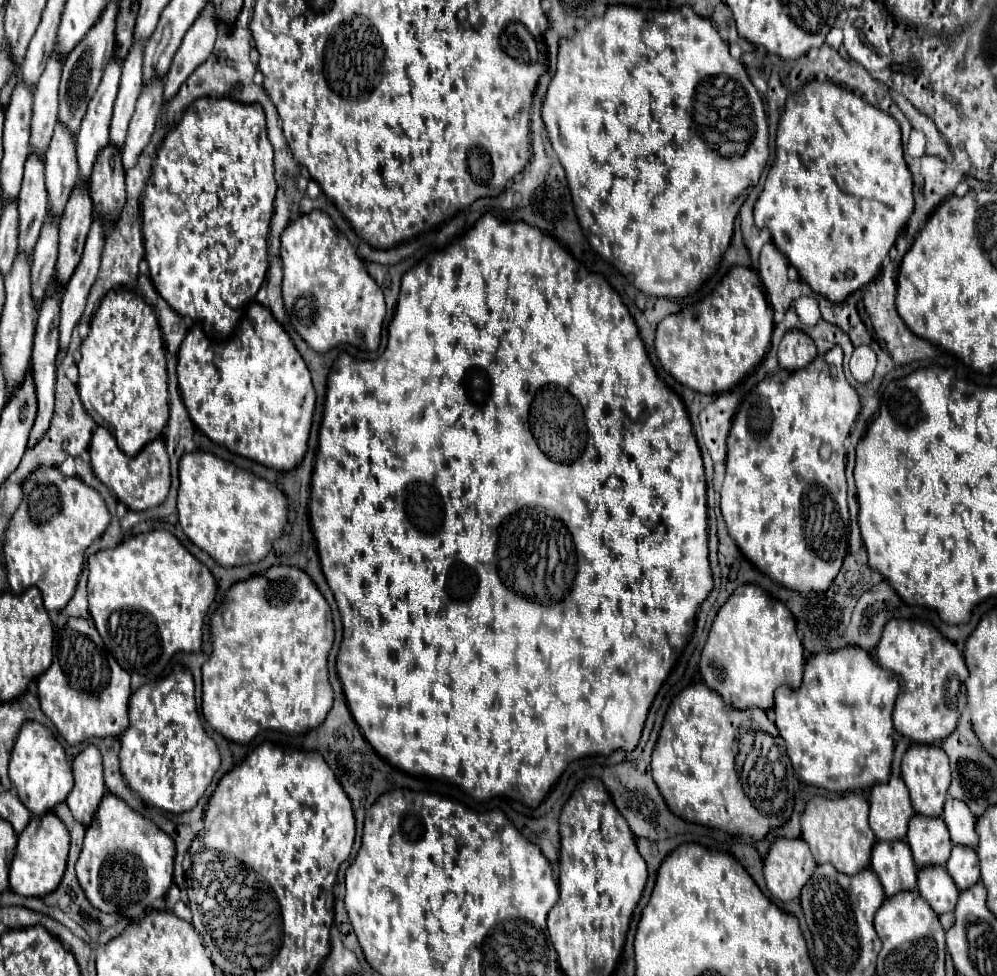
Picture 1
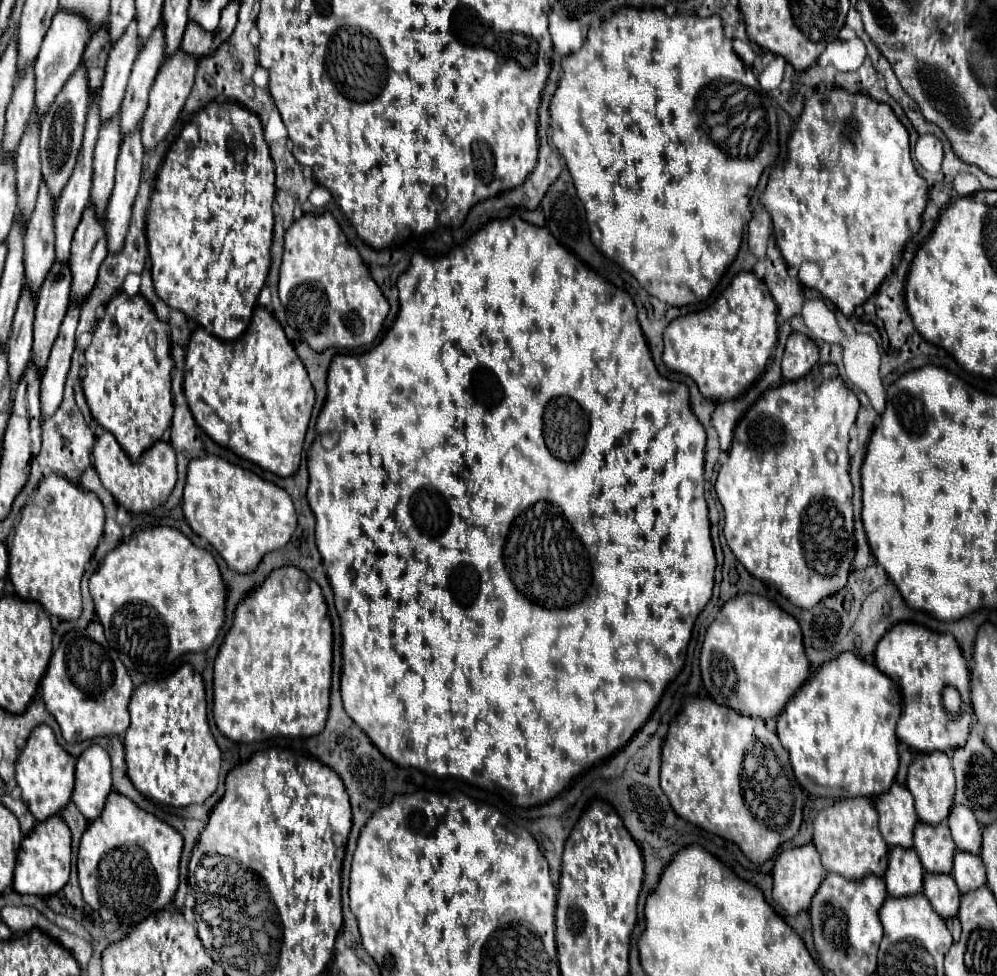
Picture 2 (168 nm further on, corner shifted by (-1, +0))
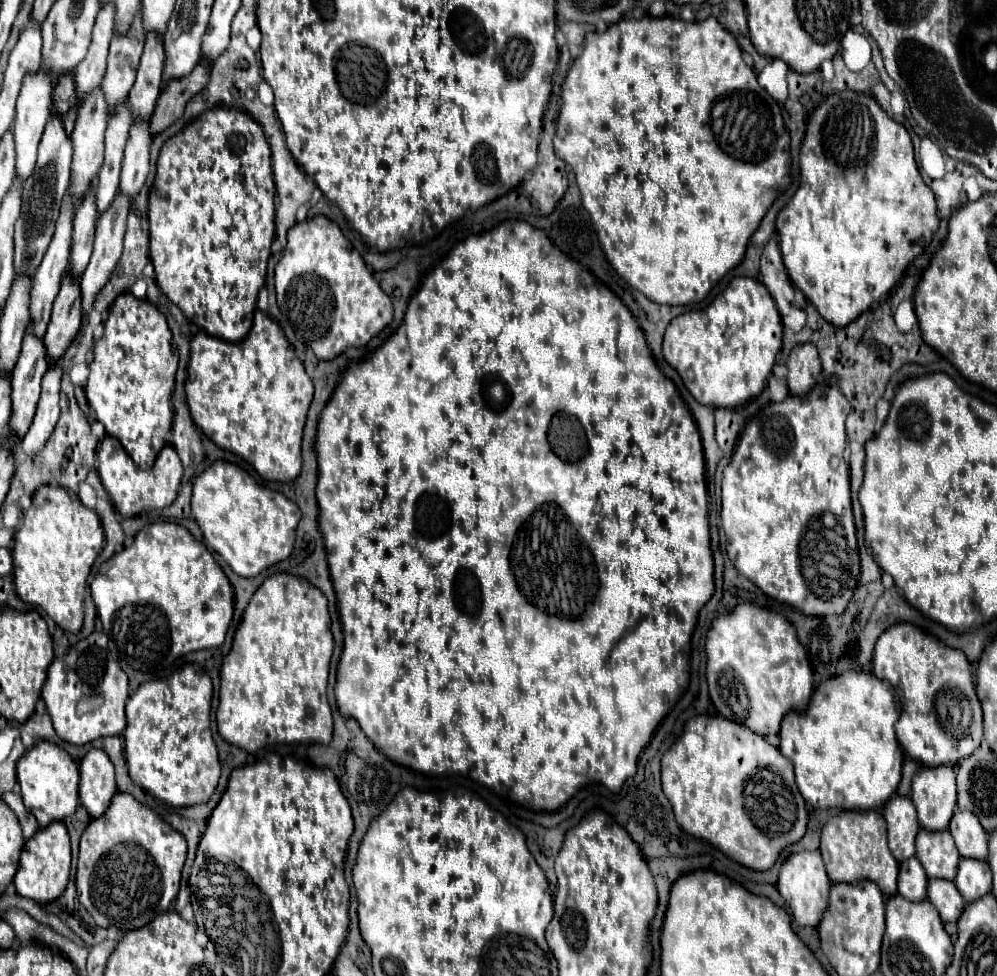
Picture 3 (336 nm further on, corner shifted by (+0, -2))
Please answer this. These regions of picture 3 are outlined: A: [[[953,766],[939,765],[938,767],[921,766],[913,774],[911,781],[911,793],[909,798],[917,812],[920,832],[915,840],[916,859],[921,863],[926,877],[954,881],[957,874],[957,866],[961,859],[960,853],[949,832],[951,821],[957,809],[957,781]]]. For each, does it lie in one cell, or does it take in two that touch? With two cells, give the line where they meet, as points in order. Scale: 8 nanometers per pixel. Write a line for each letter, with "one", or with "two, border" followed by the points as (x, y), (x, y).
A: two, border (921, 828), (932, 830), (948, 828)

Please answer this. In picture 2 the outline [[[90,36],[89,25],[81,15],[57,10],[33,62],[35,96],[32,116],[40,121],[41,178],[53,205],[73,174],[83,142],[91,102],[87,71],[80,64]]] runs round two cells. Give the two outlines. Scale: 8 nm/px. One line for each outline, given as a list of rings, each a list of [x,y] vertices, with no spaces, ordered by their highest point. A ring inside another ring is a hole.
[[[57,10],[33,62],[35,79],[33,118],[41,121],[49,113],[54,99],[57,98],[63,85],[73,75],[77,67],[80,67],[82,55],[84,55],[85,46],[89,42],[90,36],[89,25],[81,15]]]
[[[80,65],[63,85],[54,99],[49,113],[40,121],[40,161],[43,185],[50,193],[52,204],[56,205],[63,188],[73,174],[80,147],[83,142],[86,118],[91,102],[88,90],[88,75],[85,66]]]

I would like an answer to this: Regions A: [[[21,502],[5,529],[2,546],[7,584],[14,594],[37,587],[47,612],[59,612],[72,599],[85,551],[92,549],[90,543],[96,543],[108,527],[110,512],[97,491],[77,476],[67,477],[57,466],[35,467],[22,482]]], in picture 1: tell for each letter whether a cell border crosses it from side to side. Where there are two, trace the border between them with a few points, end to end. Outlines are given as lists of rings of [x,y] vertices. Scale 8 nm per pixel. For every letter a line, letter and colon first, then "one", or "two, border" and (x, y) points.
A: one

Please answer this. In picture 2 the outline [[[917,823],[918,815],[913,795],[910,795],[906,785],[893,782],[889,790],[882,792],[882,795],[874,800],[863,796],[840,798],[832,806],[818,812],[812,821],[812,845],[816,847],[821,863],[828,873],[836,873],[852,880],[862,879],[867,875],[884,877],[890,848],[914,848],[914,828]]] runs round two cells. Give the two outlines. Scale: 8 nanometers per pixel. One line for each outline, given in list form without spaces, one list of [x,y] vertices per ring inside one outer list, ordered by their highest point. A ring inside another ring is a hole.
[[[893,782],[886,792],[874,798],[878,827],[887,845],[904,849],[914,848],[914,828],[918,815],[914,797],[906,785]]]
[[[863,796],[837,799],[832,806],[818,812],[812,821],[812,832],[812,845],[816,847],[821,863],[828,873],[836,873],[852,880],[862,879],[867,875],[885,876],[890,847],[881,836],[874,800]]]

